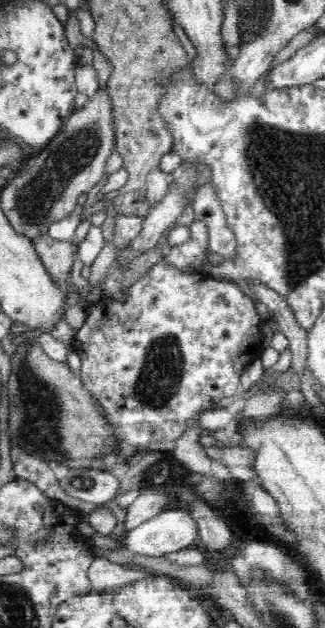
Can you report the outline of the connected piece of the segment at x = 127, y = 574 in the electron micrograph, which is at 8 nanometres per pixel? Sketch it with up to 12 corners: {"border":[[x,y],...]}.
{"border":[[96,557],[89,567],[93,593],[121,589],[153,575]]}

